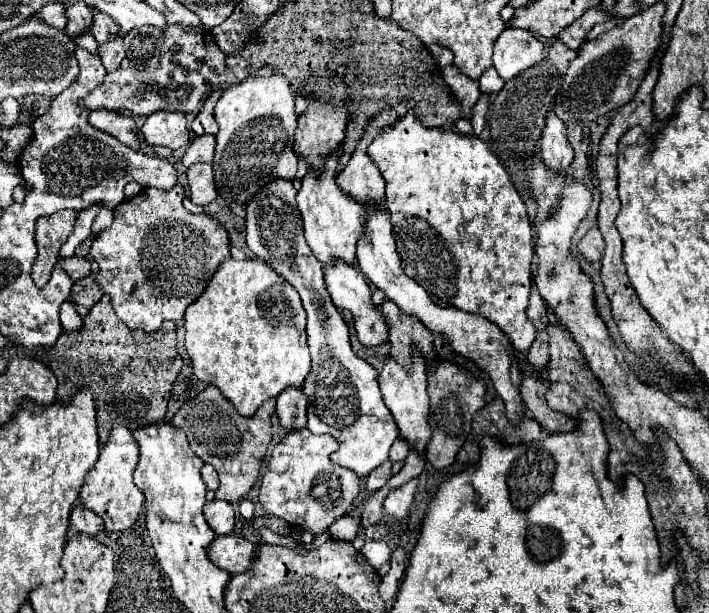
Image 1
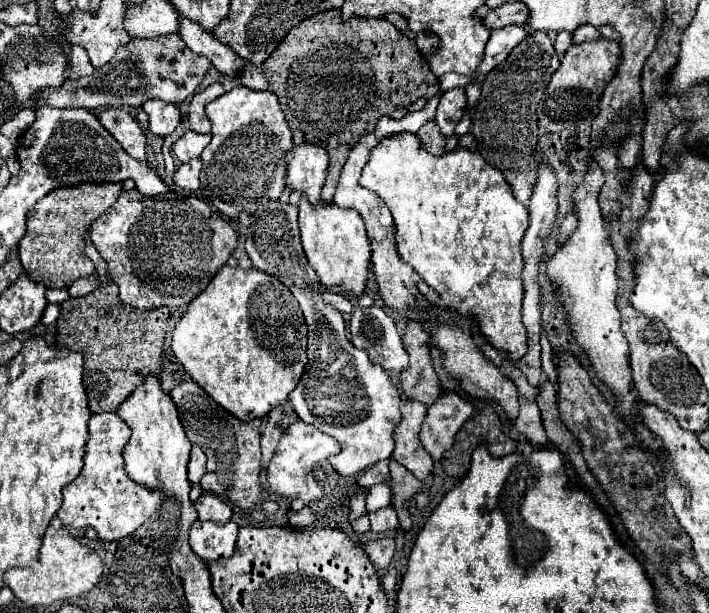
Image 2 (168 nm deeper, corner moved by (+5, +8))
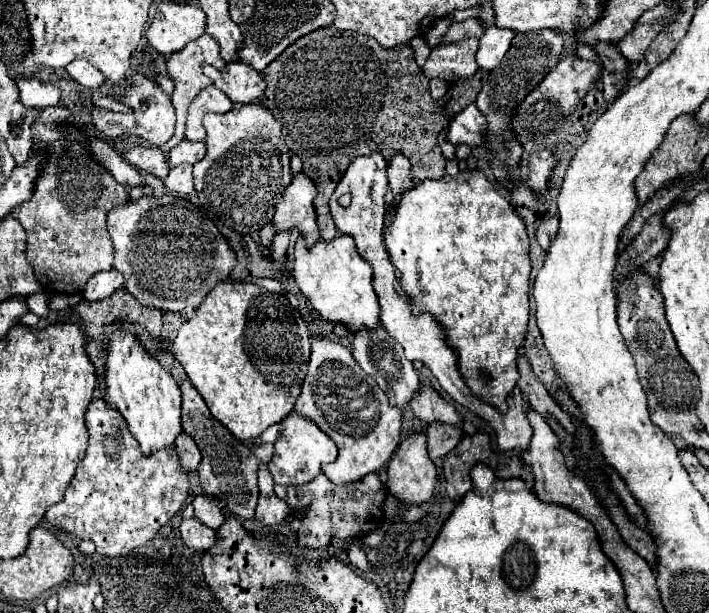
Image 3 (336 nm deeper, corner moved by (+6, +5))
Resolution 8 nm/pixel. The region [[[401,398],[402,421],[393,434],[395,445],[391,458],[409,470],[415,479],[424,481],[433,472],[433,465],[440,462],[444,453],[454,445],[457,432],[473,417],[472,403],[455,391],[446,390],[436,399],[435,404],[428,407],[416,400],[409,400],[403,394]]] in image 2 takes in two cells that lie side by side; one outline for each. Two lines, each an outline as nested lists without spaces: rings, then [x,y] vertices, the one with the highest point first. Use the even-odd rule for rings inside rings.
[[[444,390],[441,396],[436,399],[435,404],[427,407],[427,416],[422,424],[419,438],[423,448],[430,454],[433,461],[441,461],[444,453],[454,445],[457,432],[473,415],[472,403],[455,391]]]
[[[401,395],[402,421],[393,434],[394,450],[391,458],[409,470],[415,479],[424,481],[433,472],[435,461],[423,448],[419,435],[427,416],[427,406]]]

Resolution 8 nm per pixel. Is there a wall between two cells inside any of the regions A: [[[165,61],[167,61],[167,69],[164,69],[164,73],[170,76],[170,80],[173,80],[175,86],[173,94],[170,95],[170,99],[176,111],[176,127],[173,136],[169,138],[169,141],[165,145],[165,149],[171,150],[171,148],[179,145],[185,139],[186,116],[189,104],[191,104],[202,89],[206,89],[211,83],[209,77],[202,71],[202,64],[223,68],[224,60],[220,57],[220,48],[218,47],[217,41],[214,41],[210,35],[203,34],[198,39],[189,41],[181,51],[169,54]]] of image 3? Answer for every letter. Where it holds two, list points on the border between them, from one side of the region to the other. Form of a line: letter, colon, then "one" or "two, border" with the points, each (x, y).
A: one

